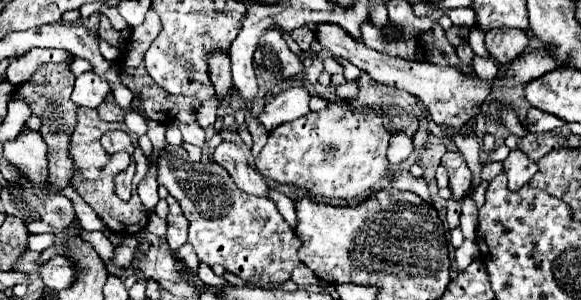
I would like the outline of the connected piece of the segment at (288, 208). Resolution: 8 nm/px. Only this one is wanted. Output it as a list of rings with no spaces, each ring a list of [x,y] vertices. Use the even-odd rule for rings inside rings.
[[[274,190],[272,200],[276,202],[276,206],[278,206],[280,214],[288,220],[288,224],[292,224],[292,228],[296,228],[298,218],[296,218],[296,206],[294,206],[294,200],[290,200],[288,196],[284,196],[284,194],[282,194],[282,192],[278,192],[278,190]]]

